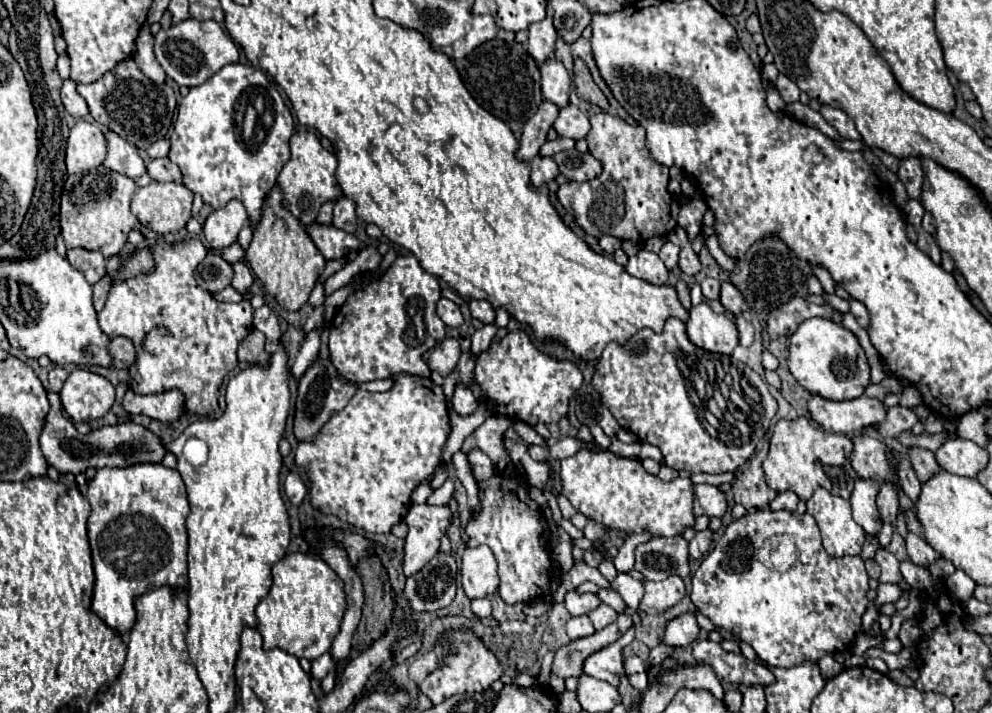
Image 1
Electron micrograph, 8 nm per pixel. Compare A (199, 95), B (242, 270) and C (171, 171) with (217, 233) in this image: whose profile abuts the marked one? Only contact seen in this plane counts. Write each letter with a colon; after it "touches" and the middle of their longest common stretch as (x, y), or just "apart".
A: touches (242, 205)
B: apart
C: apart

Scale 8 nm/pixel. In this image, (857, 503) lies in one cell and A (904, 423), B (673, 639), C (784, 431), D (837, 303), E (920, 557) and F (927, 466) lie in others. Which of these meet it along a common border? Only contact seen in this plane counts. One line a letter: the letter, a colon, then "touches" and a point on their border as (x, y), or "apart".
A: apart
B: apart
C: touches (853, 487)
D: apart
E: apart
F: apart

